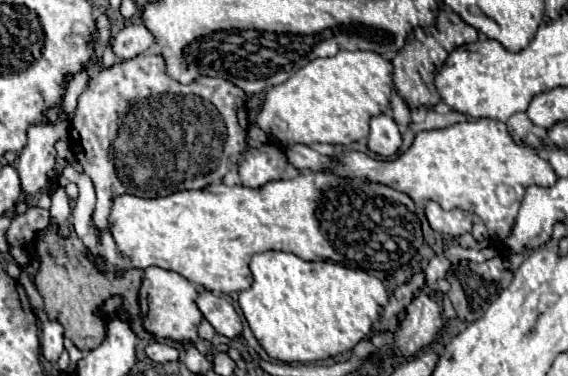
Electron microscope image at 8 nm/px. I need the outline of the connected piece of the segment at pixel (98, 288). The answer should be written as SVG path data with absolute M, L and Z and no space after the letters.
M54 221L48 223L48 227L44 229L44 235L38 235L38 243L46 243L46 247L36 247L36 257L40 259L40 267L38 267L38 273L34 277L34 285L36 285L38 293L44 299L44 311L46 311L46 315L52 321L58 321L64 327L66 337L80 351L90 351L90 349L98 347L102 343L102 339L104 339L104 333L106 333L106 321L100 315L96 315L98 307L110 295L116 295L116 293L118 295L128 295L128 291L138 293L138 289L142 285L144 271L142 269L126 269L126 271L110 271L110 273L98 271L98 267L96 267L96 255L90 249L86 249L82 243L80 243L80 249L78 249L78 245L72 239L60 239L58 237L58 225Z

